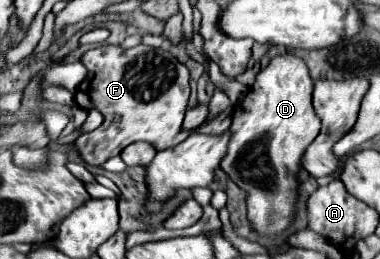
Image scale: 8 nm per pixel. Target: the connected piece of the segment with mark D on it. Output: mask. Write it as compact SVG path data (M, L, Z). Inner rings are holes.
M285 52L259 72L257 82L233 112L233 136L219 168L247 194L251 228L267 238L277 238L295 222L301 156L321 130L321 120L311 106L311 92L313 80L305 62Z

